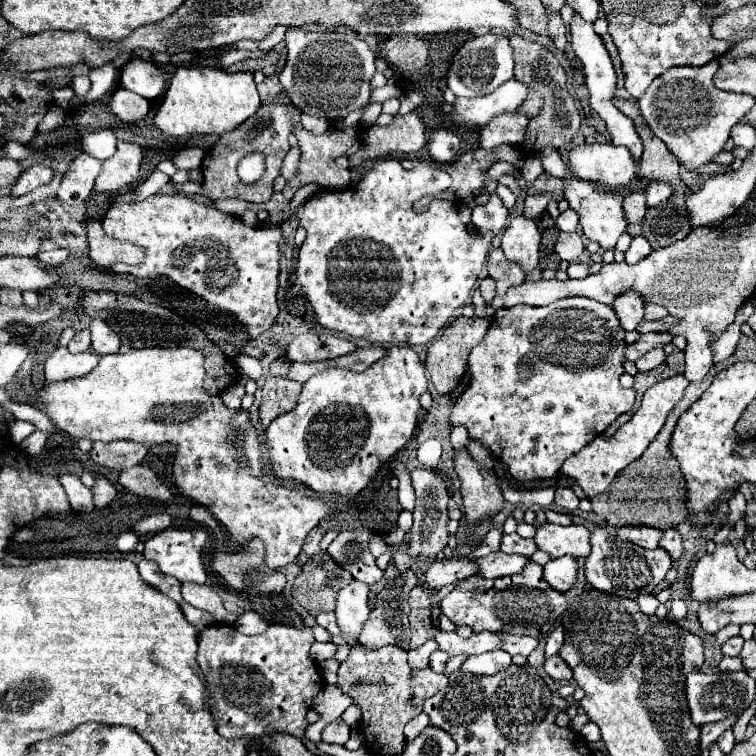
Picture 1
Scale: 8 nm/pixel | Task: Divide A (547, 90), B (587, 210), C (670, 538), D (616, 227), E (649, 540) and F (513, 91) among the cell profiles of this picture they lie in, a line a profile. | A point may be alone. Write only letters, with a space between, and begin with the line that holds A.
A
B D
C
E
F

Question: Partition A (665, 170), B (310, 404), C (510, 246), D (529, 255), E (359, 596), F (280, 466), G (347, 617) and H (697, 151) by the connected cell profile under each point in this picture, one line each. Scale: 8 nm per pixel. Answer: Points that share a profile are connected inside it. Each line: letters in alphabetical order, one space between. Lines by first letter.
A
B F
C D
E G
H

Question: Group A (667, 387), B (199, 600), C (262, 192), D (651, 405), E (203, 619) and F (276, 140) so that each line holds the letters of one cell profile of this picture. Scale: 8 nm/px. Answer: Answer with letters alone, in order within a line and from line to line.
A D
B
C F
E

